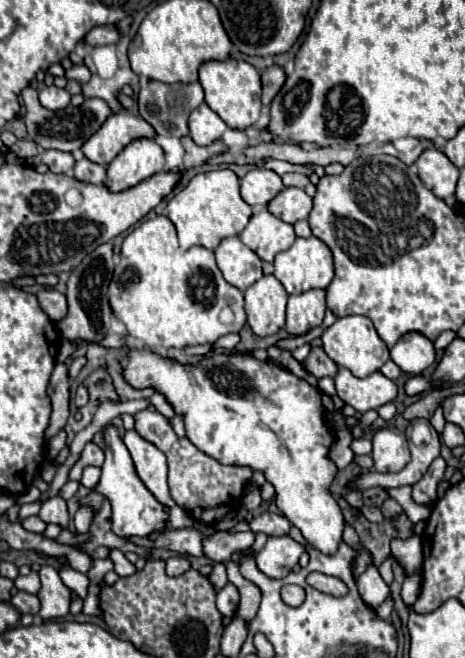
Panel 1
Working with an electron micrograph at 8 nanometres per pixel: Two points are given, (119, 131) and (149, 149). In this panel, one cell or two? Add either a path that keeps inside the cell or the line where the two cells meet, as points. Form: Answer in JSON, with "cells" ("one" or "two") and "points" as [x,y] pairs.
{"cells":"two","points":[[106,167],[109,167],[115,156],[129,142],[137,138],[154,138]]}

